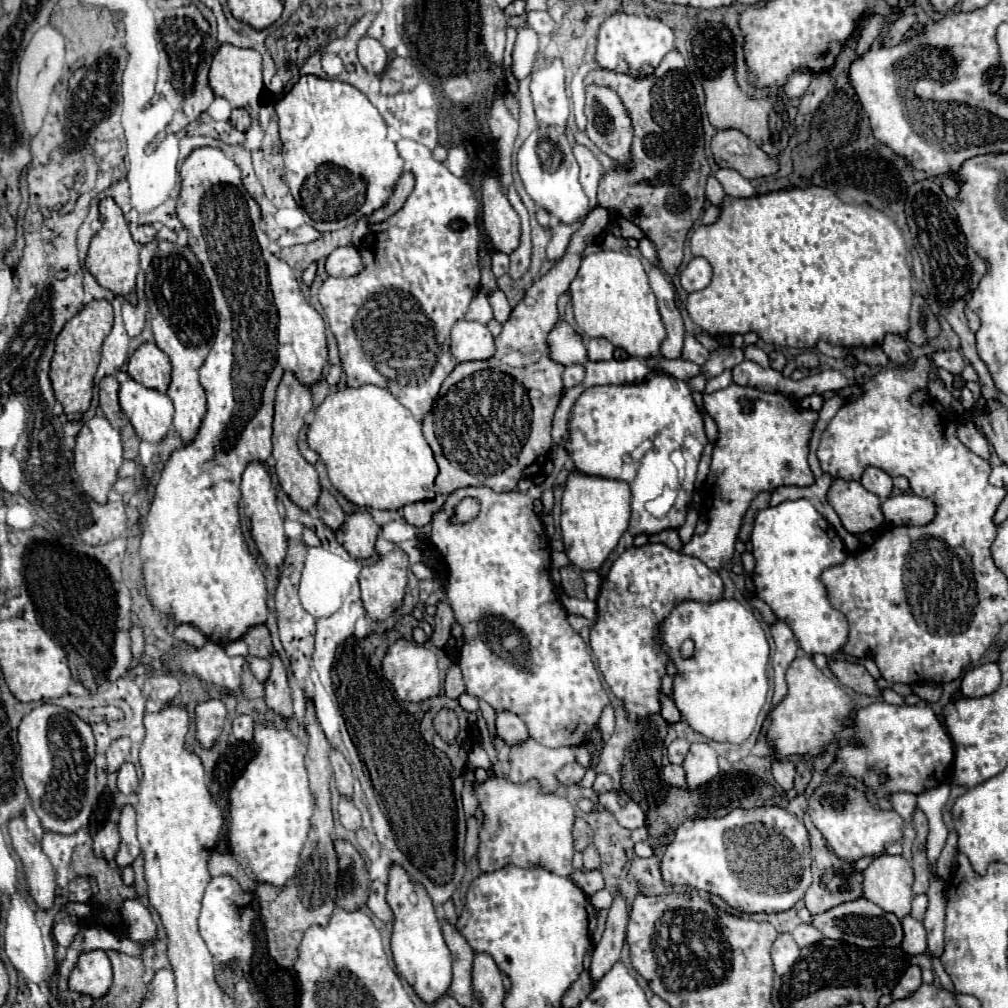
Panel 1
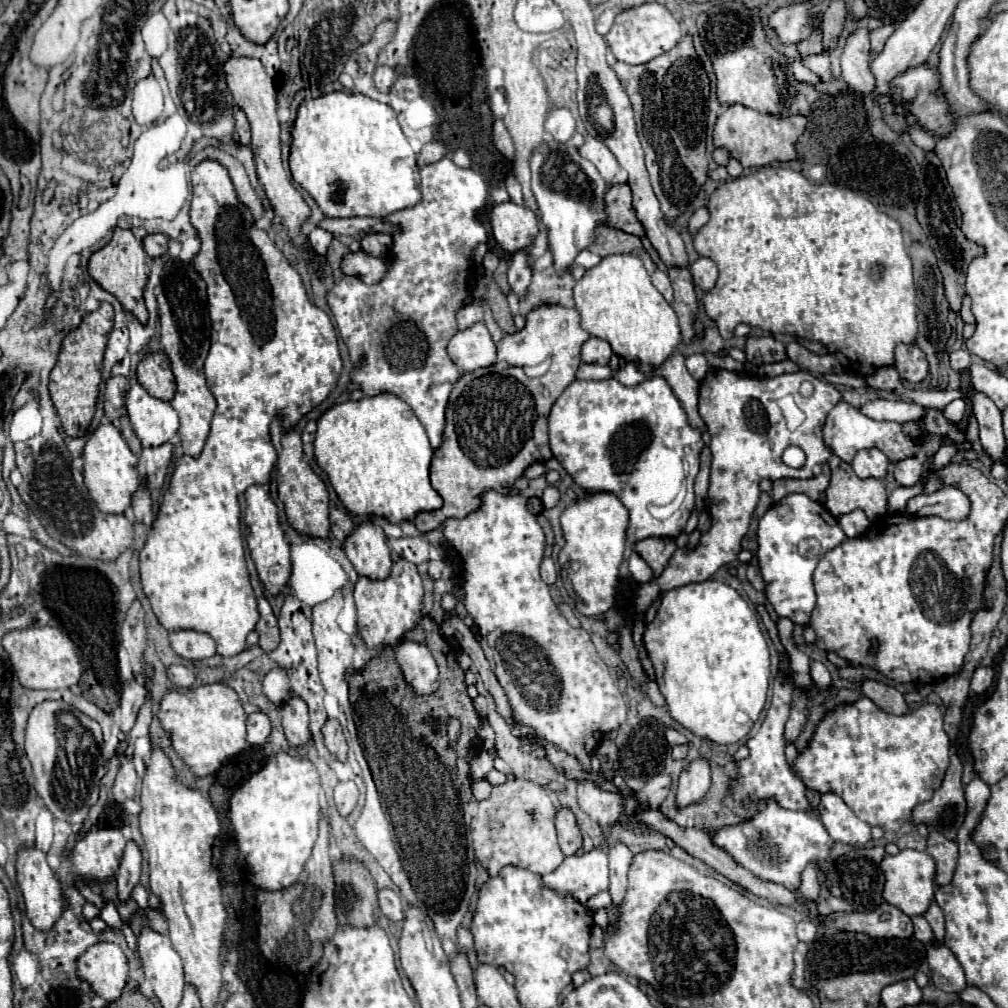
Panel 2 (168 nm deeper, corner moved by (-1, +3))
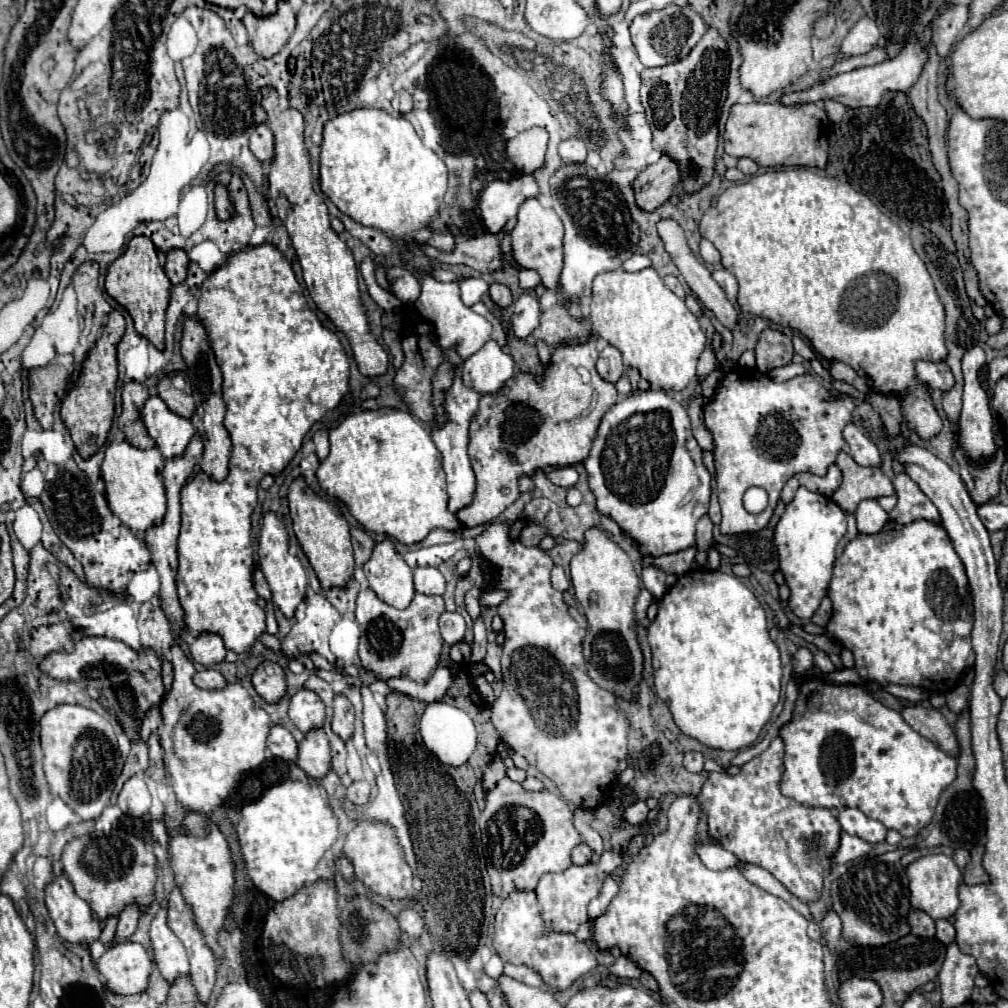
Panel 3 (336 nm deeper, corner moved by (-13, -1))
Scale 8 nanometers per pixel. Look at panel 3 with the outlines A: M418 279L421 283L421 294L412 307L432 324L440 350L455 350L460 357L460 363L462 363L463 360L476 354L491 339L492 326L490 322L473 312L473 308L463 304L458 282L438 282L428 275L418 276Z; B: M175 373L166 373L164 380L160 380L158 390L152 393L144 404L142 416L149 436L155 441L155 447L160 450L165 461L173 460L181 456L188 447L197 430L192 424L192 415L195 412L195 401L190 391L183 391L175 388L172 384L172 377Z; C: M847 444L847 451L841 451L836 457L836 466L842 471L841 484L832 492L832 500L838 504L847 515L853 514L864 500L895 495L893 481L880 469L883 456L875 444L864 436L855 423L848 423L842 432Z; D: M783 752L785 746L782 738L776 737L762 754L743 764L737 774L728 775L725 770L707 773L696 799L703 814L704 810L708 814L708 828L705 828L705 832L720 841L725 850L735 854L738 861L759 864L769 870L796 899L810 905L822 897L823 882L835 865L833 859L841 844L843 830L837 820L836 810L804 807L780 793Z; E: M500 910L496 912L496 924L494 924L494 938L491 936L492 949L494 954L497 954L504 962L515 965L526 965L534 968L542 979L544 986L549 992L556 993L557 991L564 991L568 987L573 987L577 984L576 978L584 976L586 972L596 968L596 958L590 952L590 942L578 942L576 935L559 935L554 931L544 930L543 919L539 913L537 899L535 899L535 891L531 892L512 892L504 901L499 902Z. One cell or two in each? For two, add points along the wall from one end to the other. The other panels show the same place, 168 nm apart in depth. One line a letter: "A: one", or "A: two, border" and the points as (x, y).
A: one
B: two, border (155, 392), (169, 409), (190, 419)
C: two, border (847, 451), (857, 463), (879, 467)
D: one
E: one

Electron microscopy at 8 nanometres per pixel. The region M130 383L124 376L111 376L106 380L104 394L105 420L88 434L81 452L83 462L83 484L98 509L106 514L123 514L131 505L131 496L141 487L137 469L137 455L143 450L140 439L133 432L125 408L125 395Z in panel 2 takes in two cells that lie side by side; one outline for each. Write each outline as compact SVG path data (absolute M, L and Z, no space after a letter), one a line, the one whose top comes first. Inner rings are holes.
M111 376L106 380L104 394L104 412L106 422L112 423L121 431L122 437L133 454L139 455L143 446L133 432L125 408L125 395L130 383L124 376Z
M102 422L88 434L87 442L81 452L83 462L83 484L90 493L98 509L106 514L123 514L131 505L131 496L141 487L137 469L137 454L133 454L122 433L112 423Z

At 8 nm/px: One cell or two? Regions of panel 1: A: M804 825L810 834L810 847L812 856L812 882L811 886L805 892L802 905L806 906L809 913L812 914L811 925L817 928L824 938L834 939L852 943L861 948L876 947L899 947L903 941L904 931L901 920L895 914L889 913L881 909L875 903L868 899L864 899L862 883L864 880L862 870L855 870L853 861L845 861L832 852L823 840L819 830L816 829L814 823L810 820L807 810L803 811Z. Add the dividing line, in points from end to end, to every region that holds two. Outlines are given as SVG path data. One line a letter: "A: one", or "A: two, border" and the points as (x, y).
A: two, border (863, 898), (848, 900), (812, 915)

